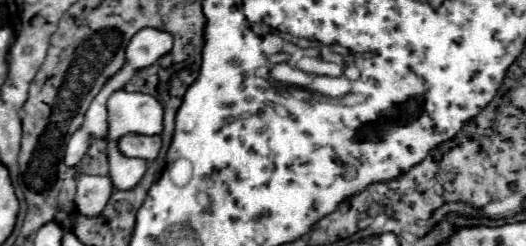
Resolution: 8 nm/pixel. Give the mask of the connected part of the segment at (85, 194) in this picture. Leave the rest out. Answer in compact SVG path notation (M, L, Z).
M84 174L78 176L78 188L76 188L78 212L86 216L102 214L112 190L114 184L108 176L84 176Z

